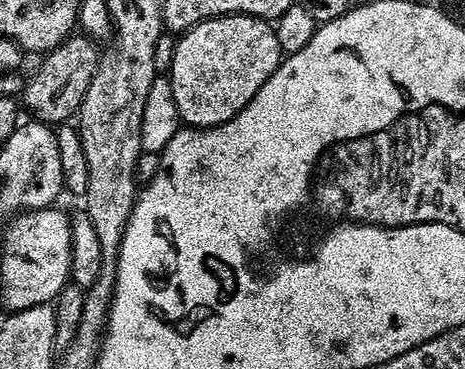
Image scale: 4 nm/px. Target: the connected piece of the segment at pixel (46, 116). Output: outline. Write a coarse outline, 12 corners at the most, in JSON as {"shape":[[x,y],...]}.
{"shape":[[75,32],[21,91],[32,119],[78,115],[101,52]]}

